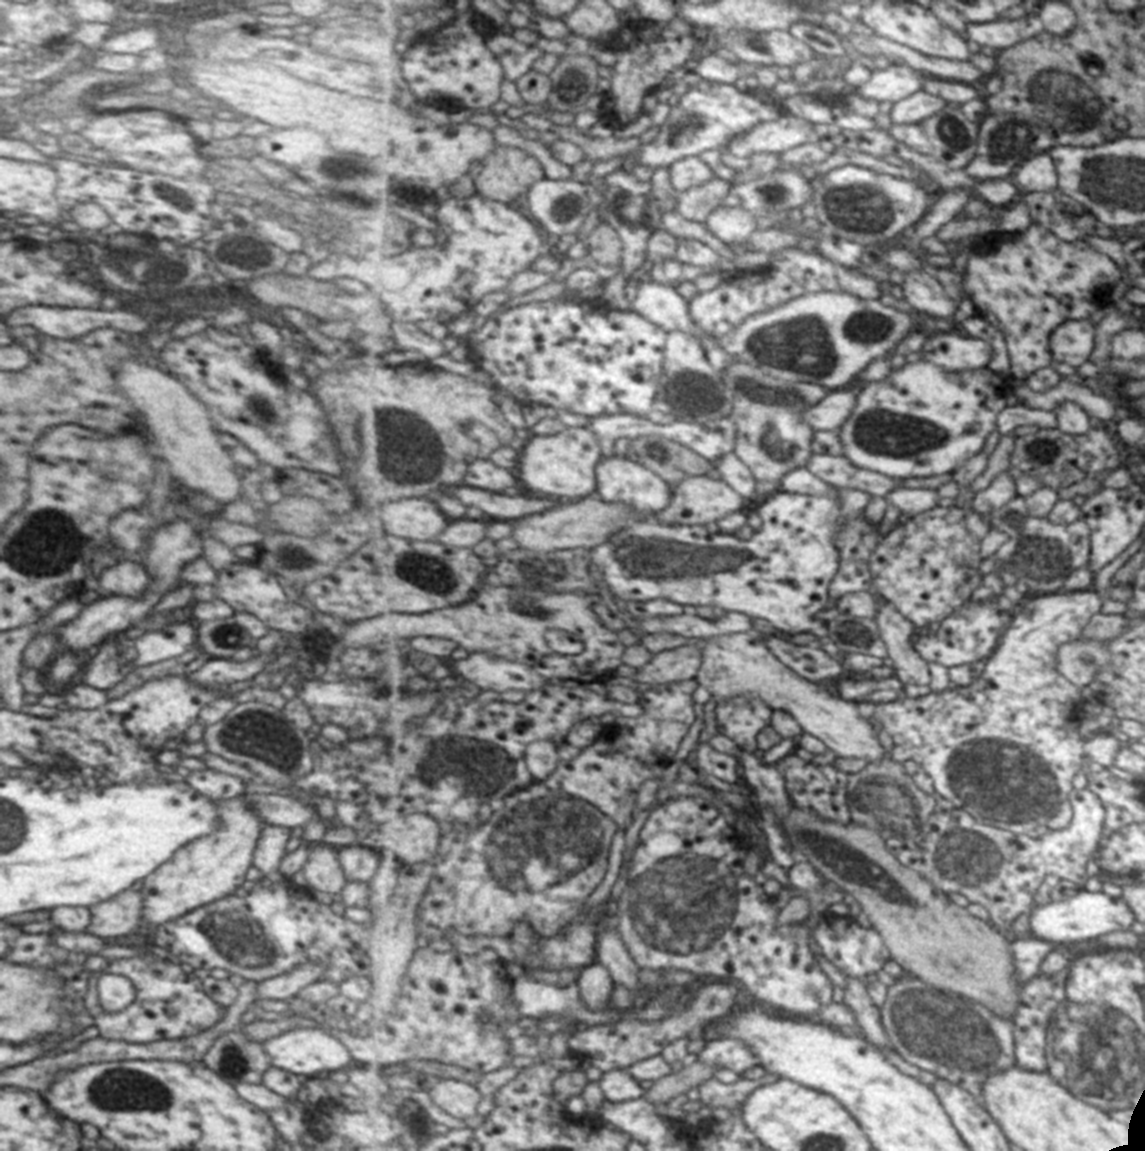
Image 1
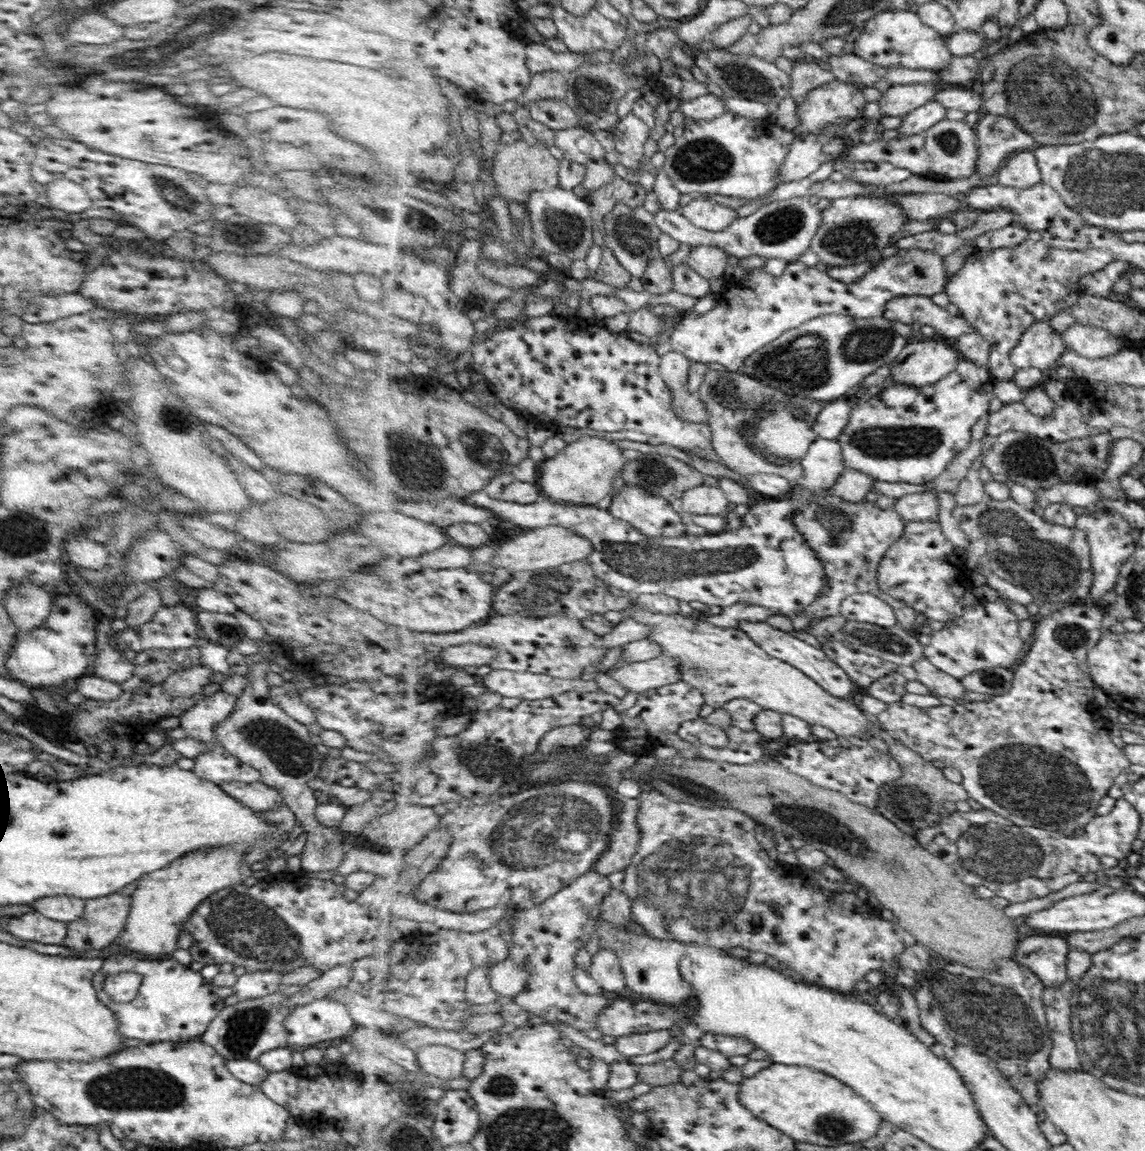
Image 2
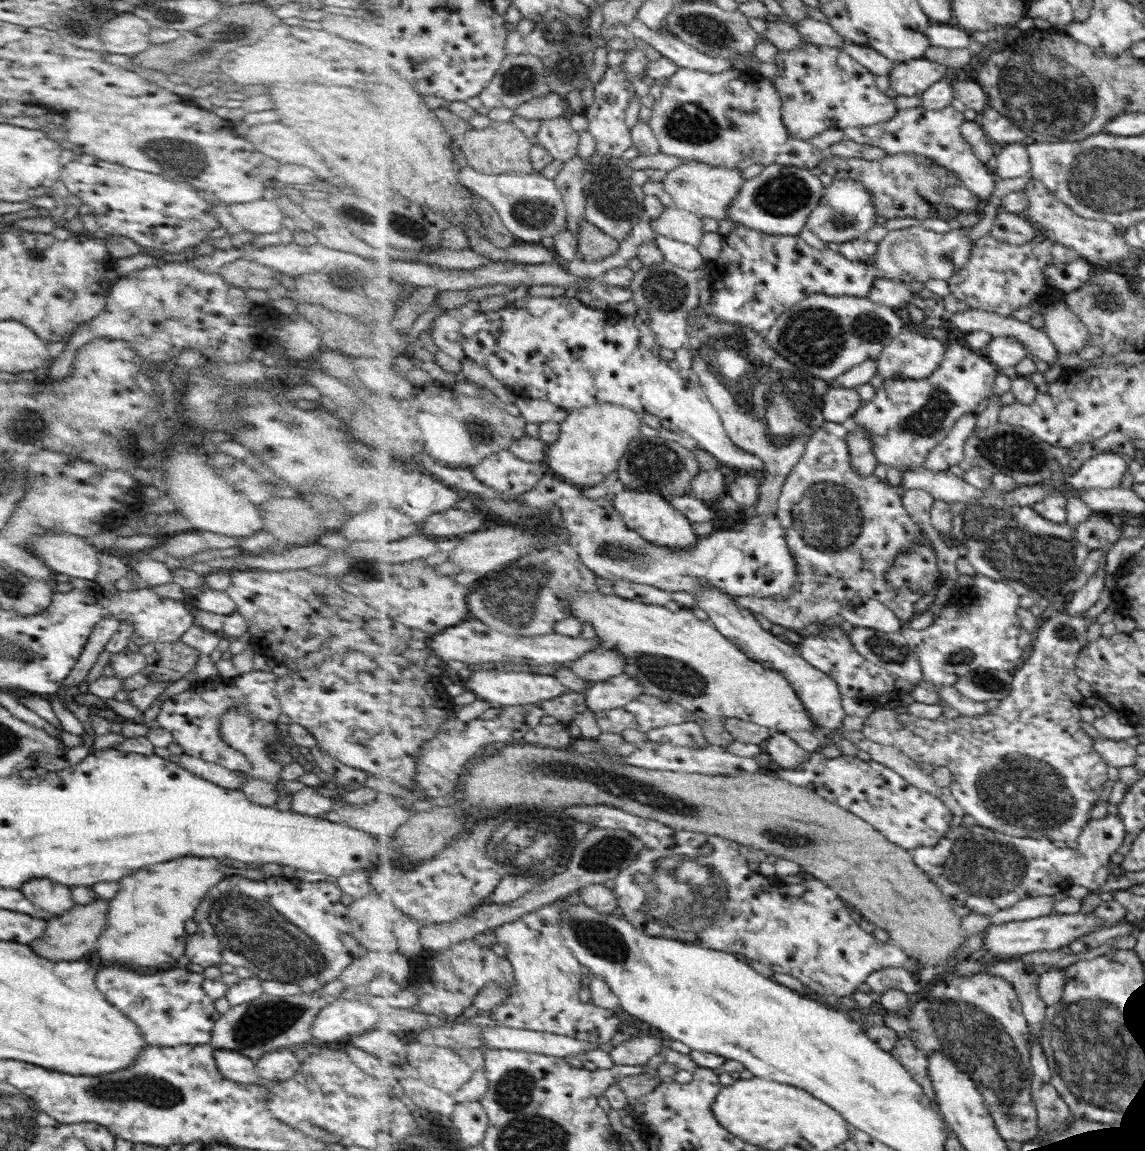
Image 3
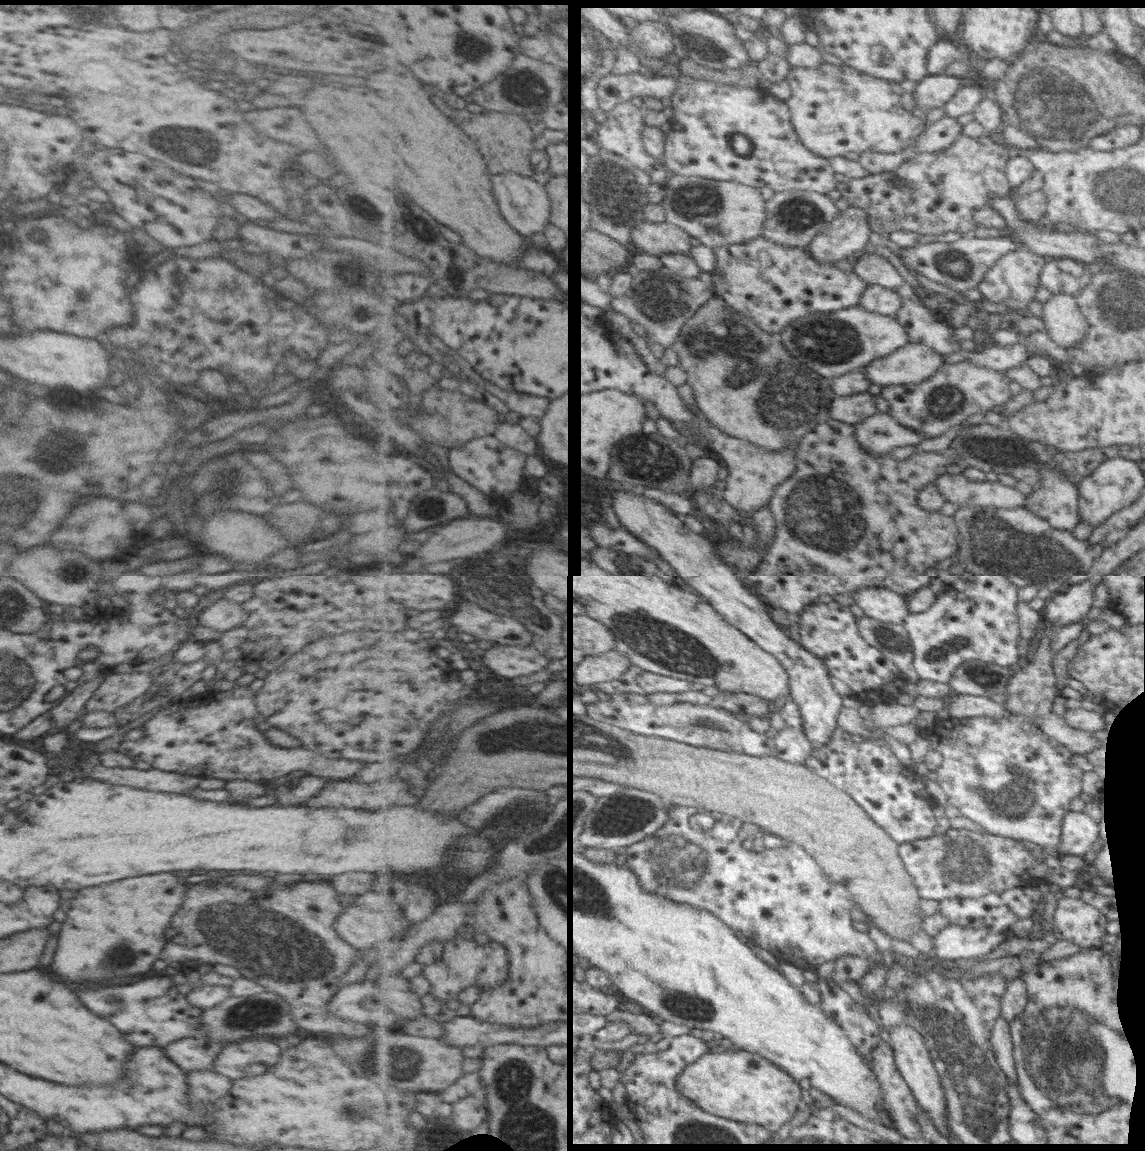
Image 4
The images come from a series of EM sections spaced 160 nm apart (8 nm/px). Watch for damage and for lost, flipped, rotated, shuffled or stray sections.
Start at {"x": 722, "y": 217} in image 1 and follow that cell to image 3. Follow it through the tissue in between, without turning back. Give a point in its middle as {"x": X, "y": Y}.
{"x": 679, "y": 224}

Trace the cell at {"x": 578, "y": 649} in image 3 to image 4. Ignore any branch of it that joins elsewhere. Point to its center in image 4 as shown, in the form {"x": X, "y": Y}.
{"x": 470, "y": 618}

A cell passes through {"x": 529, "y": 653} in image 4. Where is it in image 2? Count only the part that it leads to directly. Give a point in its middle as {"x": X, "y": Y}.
{"x": 529, "y": 686}

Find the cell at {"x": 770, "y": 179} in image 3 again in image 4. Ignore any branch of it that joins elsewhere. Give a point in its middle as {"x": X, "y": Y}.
{"x": 796, "y": 216}

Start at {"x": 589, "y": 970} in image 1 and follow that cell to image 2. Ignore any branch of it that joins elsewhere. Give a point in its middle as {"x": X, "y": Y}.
{"x": 606, "y": 968}

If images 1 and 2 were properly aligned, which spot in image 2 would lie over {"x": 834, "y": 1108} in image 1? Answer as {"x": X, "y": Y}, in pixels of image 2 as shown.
{"x": 861, "y": 1088}

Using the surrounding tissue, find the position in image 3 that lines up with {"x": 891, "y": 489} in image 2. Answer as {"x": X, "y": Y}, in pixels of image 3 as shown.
{"x": 891, "y": 481}

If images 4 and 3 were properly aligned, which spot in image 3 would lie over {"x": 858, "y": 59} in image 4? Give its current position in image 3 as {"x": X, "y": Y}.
{"x": 844, "y": 36}

